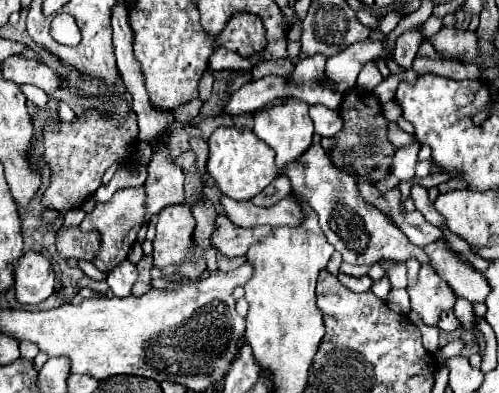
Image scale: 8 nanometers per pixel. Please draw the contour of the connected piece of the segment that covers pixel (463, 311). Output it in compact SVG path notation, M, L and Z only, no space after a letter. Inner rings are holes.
M459 298L459 300L455 302L453 312L455 312L455 316L461 320L461 326L463 326L463 328L467 328L467 330L475 332L475 330L473 330L473 320L475 320L475 314L473 314L473 306L471 306L471 302L469 302L469 300Z

